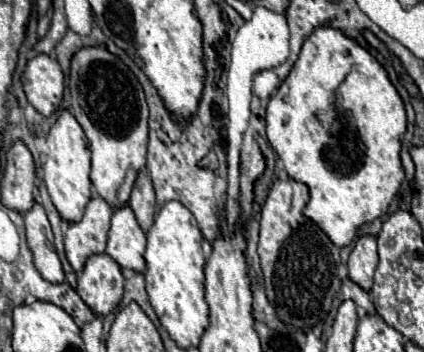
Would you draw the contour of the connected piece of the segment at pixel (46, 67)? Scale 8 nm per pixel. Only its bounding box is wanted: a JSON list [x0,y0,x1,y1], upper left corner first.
[21,55,65,117]

